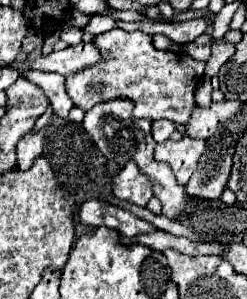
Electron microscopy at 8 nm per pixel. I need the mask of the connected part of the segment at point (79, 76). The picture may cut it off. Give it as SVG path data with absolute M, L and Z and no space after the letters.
M114 28L94 36L92 44L100 50L102 60L88 70L66 76L66 94L76 108L88 112L100 102L128 98L134 102L134 118L166 118L182 126L188 122L188 114L192 114L192 106L196 106L194 92L204 76L204 62L194 60L186 52L162 52L160 58L160 50L154 48L152 36L140 30L124 32Z

